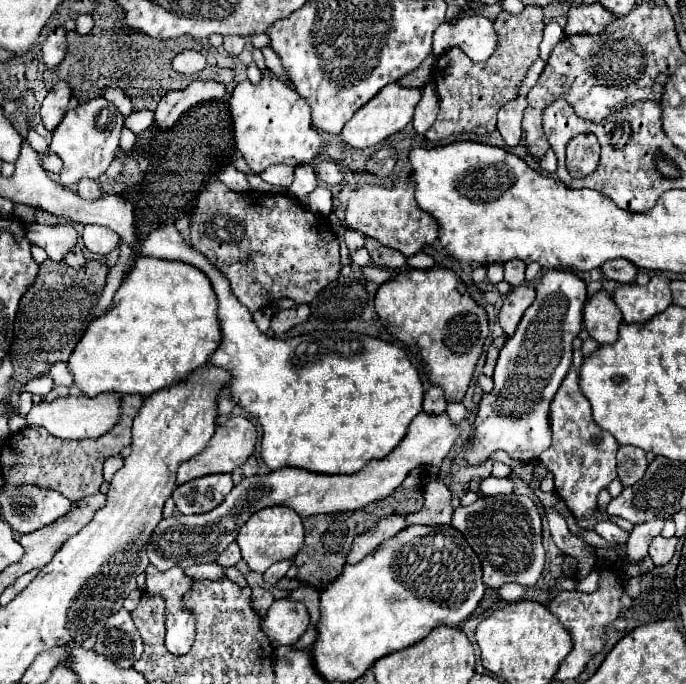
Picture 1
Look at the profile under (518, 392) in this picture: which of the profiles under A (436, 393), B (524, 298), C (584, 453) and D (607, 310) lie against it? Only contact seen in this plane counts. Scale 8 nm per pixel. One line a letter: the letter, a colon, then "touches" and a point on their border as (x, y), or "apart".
A: apart
B: touches (523, 313)
C: touches (549, 415)
D: touches (582, 312)

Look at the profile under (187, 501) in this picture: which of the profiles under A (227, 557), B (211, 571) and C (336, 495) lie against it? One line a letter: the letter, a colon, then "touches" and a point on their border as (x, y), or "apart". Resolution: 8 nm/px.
A: apart
B: apart
C: touches (212, 508)

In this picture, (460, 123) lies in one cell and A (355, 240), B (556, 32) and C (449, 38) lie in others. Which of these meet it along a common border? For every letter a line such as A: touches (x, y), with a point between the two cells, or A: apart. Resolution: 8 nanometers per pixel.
A: apart
B: touches (541, 41)
C: touches (467, 54)

